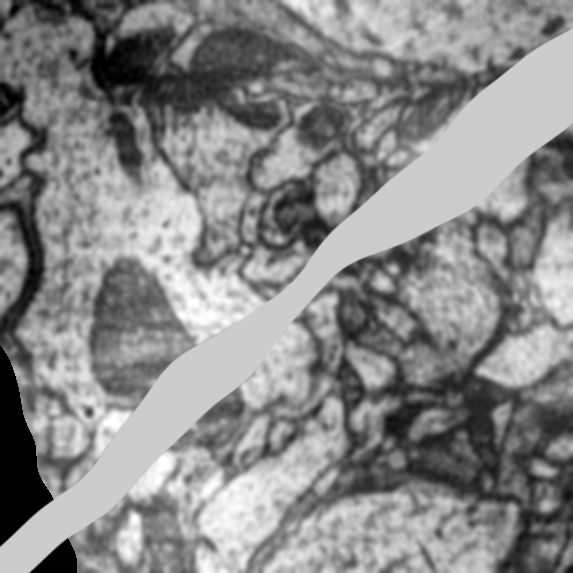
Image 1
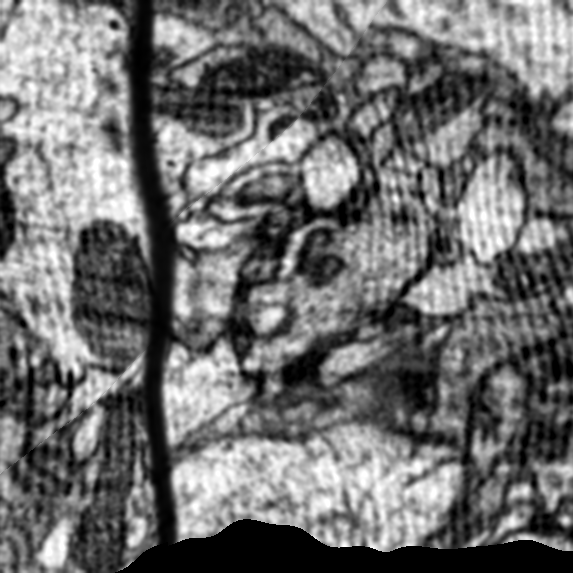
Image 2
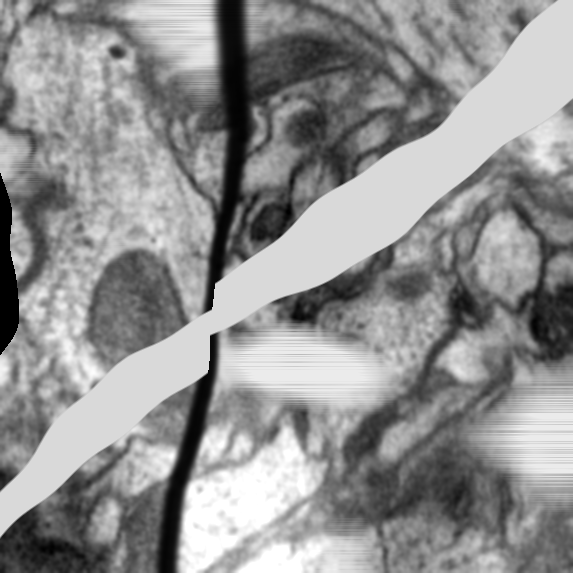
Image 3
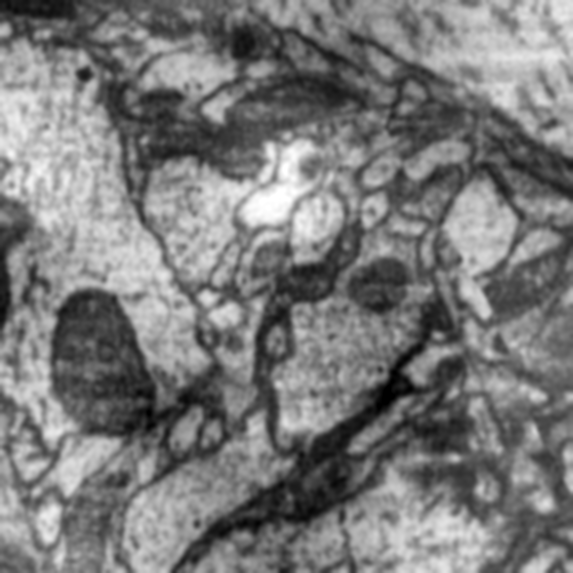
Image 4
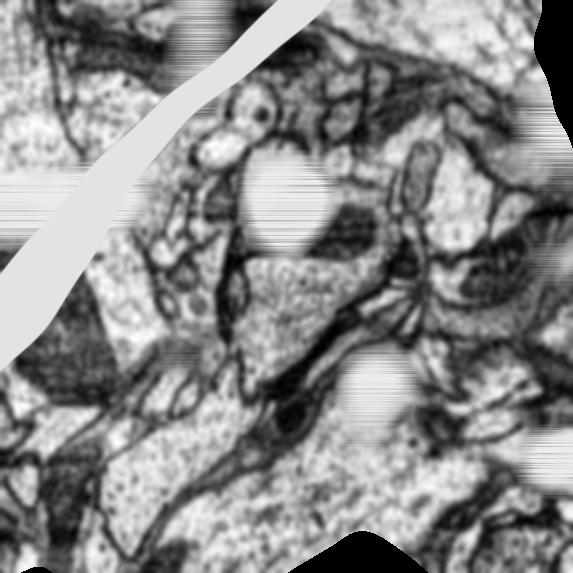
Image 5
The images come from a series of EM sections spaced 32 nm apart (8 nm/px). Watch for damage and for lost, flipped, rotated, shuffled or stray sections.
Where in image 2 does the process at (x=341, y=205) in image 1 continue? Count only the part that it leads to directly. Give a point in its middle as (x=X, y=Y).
(x=333, y=167)

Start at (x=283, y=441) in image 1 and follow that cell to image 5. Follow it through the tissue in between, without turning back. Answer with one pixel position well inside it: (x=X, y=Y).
(x=189, y=396)

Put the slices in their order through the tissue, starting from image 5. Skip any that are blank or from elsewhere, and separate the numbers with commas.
5, 4, 3, 2, 1

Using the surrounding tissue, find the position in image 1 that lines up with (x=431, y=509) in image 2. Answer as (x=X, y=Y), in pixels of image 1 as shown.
(x=501, y=548)

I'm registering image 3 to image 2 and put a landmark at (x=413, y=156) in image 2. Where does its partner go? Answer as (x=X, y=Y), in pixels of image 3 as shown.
(x=427, y=230)

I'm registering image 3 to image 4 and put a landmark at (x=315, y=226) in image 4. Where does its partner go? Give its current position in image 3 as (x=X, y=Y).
(x=315, y=184)

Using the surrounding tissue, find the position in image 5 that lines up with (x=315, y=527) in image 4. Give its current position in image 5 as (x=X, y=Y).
(x=276, y=479)

